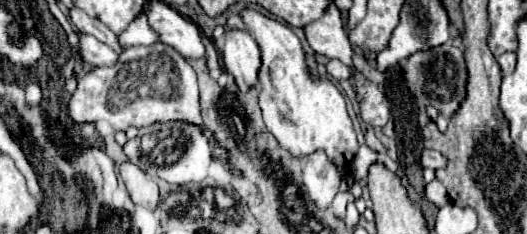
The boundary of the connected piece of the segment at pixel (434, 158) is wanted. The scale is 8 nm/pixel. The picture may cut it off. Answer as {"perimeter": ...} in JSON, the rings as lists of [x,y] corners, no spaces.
{"perimeter":[[[423,150],[423,152],[421,152],[421,164],[423,164],[425,168],[437,170],[437,168],[445,166],[445,158],[443,158],[439,152],[435,152],[435,150]]]}

